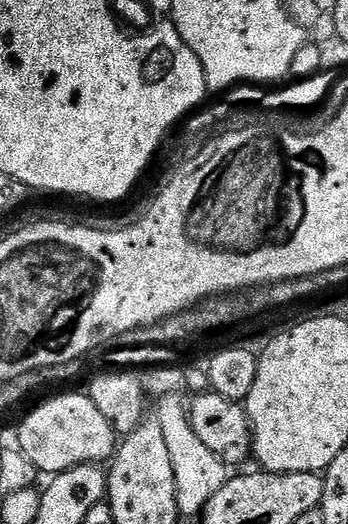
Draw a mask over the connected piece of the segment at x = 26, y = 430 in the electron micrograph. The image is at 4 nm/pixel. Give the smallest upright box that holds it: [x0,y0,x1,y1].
[18,393,118,477]

